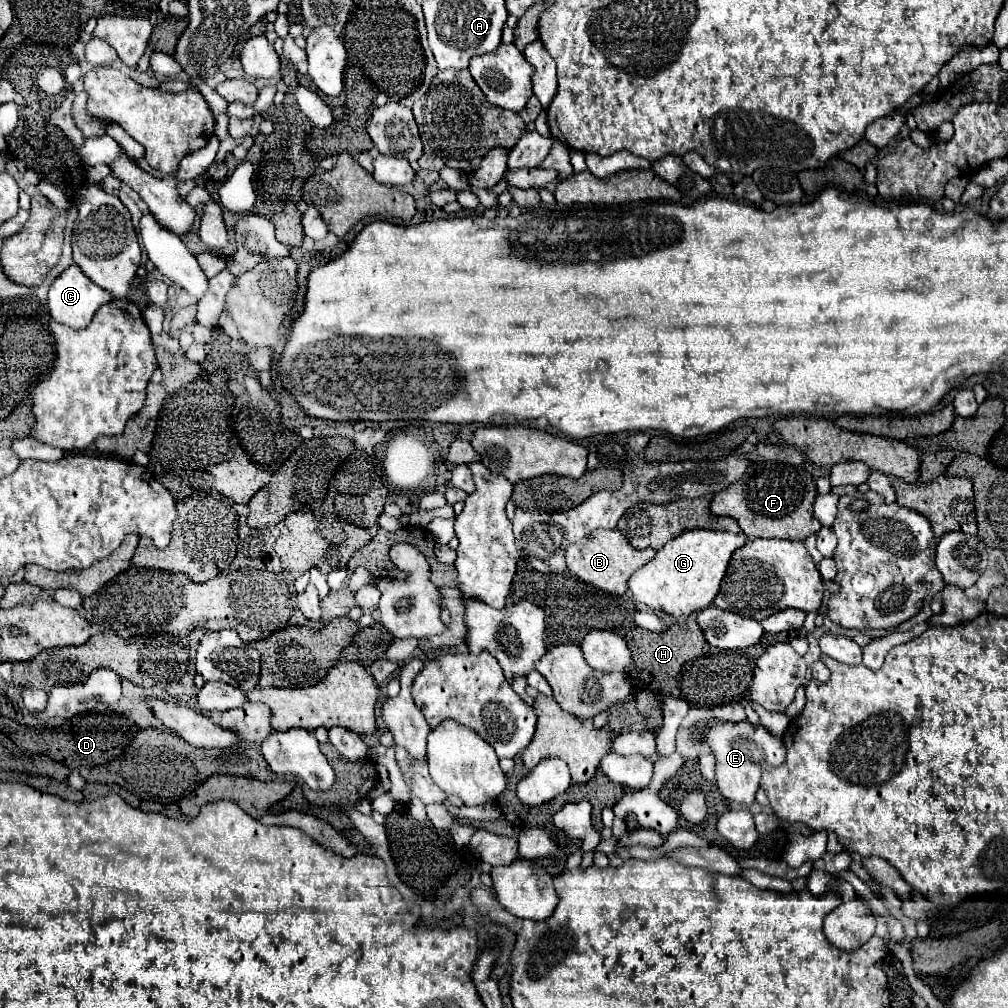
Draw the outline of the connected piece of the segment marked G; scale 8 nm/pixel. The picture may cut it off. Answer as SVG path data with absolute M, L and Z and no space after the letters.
M707 529L687 530L667 542L665 548L657 550L655 558L629 578L629 590L637 602L657 610L663 608L671 616L685 616L705 610L719 592L731 554L745 542L745 534Z

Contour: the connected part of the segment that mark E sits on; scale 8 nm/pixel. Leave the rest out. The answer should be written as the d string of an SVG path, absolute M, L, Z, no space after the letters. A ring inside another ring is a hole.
M701 720L693 728L693 736L699 744L711 748L715 756L715 780L721 796L737 804L753 804L755 792L759 788L759 778L767 768L779 766L785 760L785 746L781 738L775 738L761 724L751 726L743 722L721 722L721 720Z

